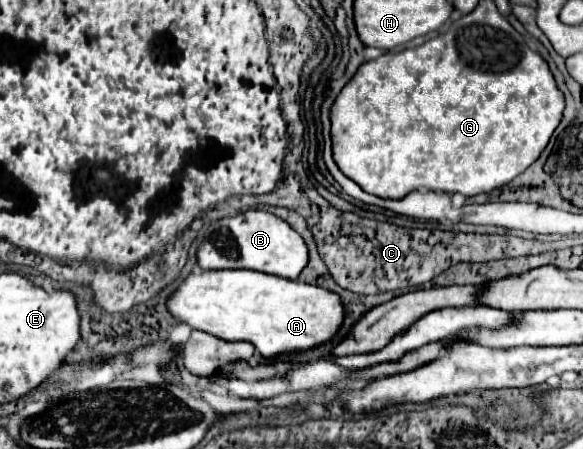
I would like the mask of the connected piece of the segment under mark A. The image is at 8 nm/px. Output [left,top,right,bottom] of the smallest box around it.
[165,270,343,358]

